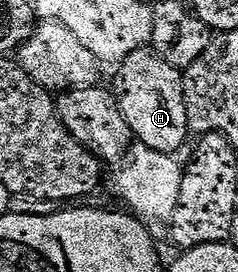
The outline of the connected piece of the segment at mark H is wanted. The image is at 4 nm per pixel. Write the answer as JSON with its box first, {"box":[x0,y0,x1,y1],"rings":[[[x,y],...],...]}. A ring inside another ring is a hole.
{"box":[112,48,191,154],"rings":[[[153,48],[132,51],[117,66],[112,92],[118,100],[128,127],[134,132],[137,144],[147,145],[152,151],[177,154],[177,149],[191,136],[188,111],[184,107],[183,70],[172,67],[156,55]]]}

